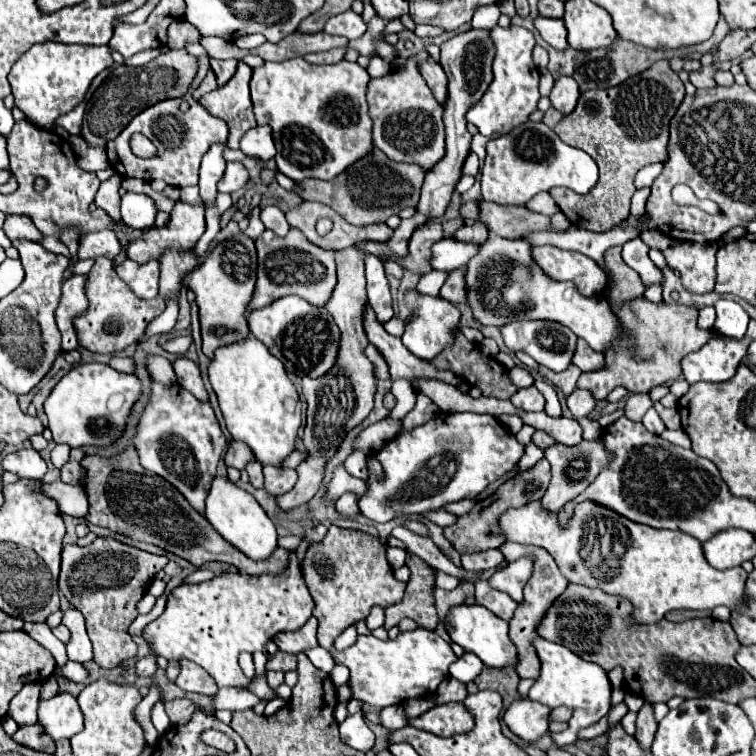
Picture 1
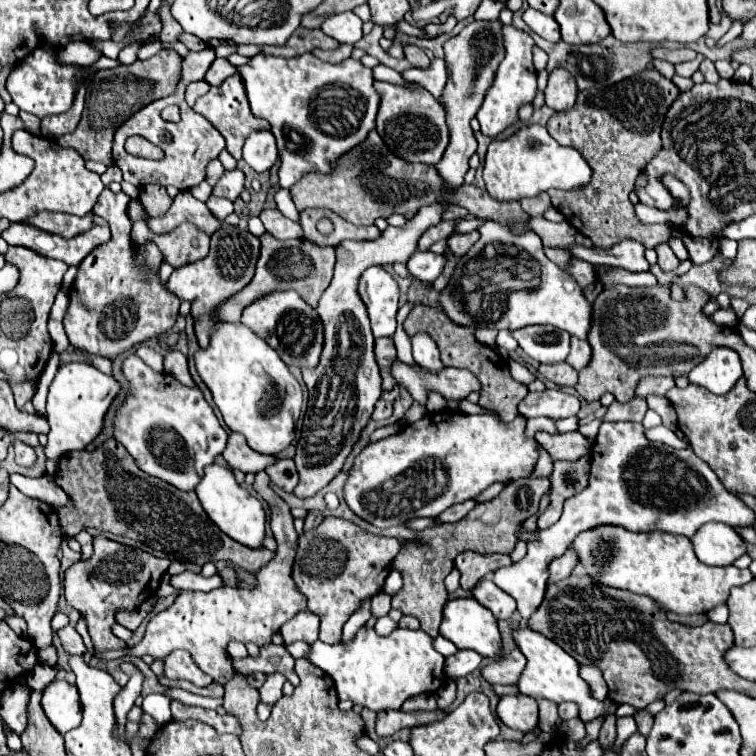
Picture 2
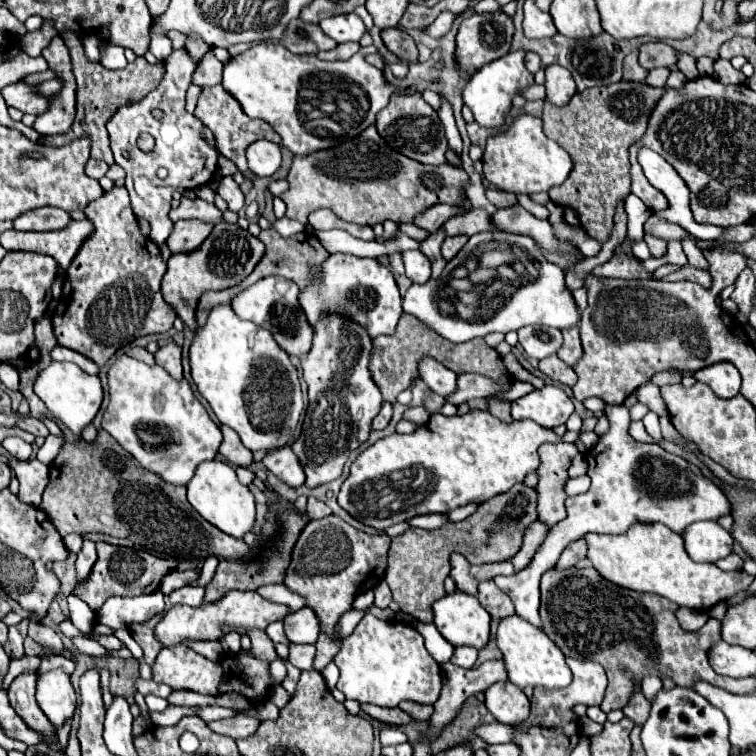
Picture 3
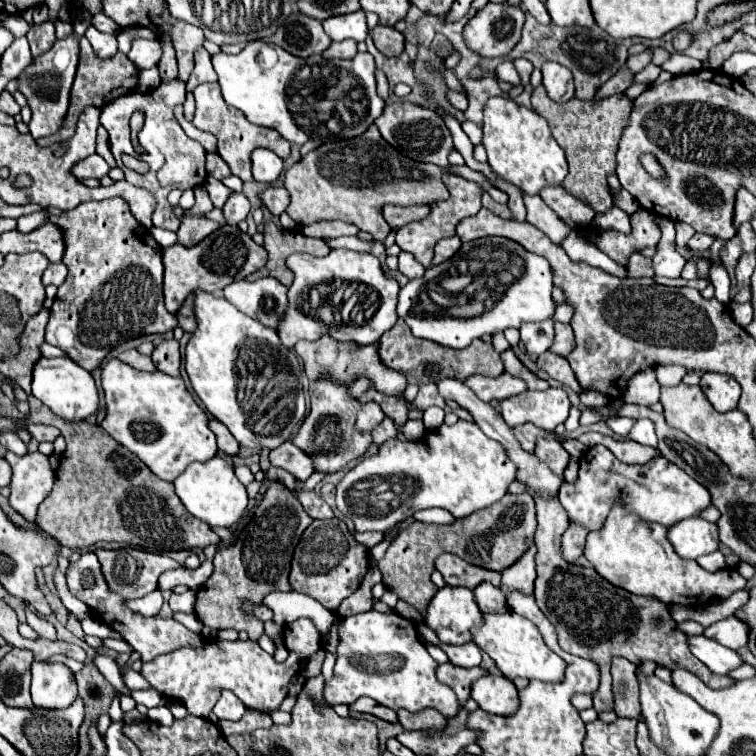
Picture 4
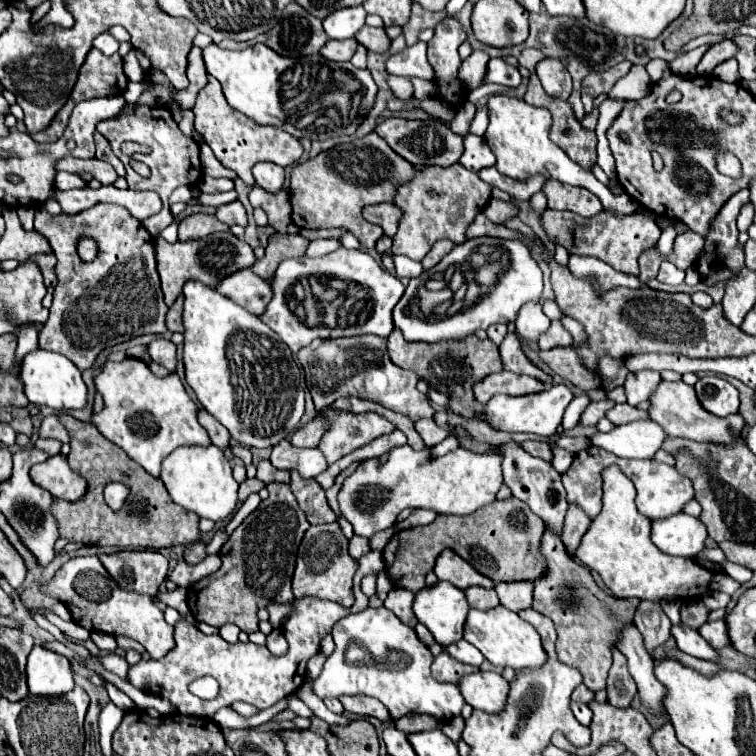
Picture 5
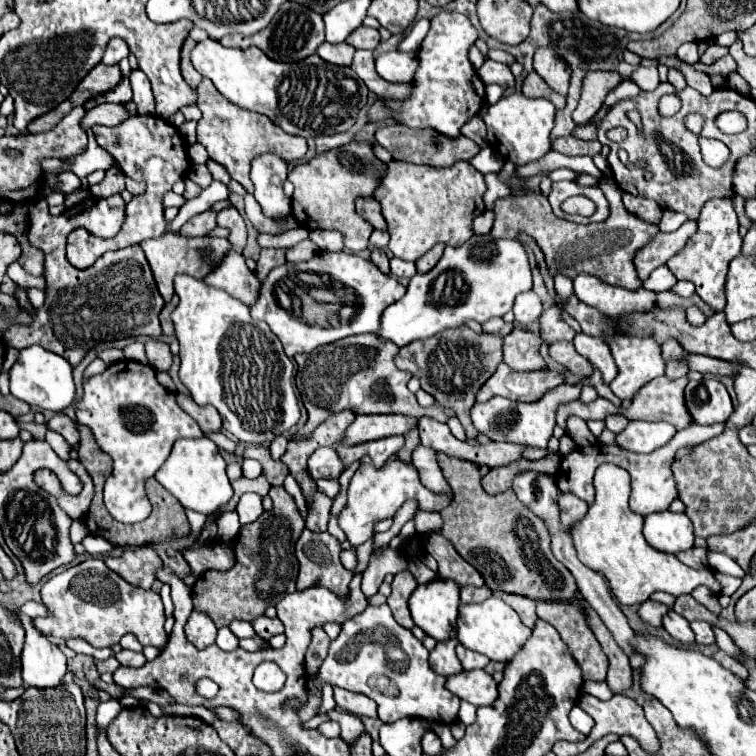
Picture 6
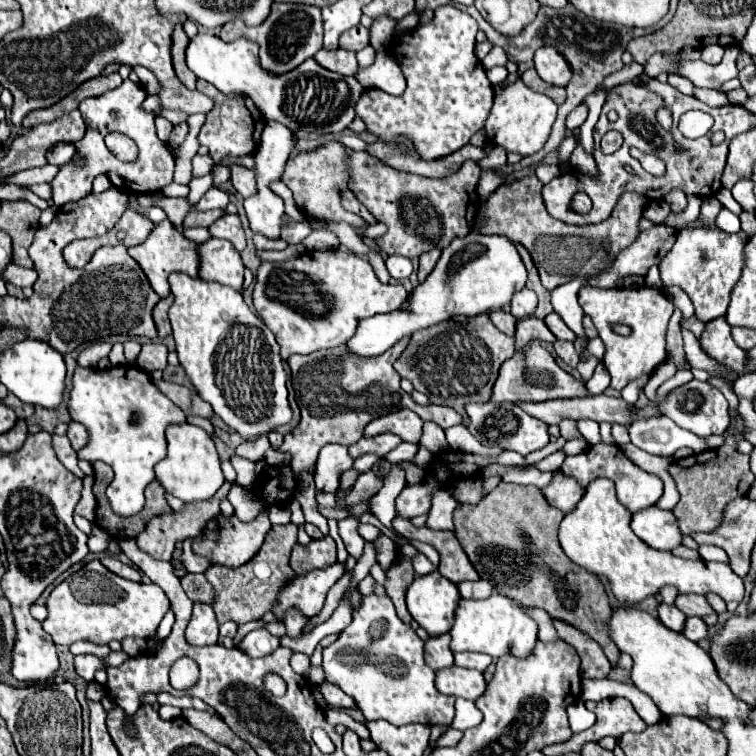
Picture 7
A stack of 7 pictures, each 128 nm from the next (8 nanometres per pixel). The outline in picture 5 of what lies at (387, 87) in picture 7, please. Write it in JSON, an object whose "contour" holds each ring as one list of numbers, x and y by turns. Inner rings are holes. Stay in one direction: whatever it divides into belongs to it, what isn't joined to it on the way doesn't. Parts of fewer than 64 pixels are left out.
{"contour":[[416,42,414,46,404,48,400,54,394,54,386,62,386,70,394,76,418,76,424,80,436,80,436,72,426,56,426,42]]}

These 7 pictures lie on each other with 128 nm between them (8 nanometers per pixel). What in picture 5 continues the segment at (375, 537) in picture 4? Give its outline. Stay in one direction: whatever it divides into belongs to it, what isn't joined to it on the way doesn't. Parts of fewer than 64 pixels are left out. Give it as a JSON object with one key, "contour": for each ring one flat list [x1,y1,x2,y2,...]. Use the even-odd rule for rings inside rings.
{"contour":[[354,536,354,538,350,540,350,548,348,548,348,550,350,550,352,556,358,560,358,558,362,558,364,554,370,552,370,540,368,540,368,538,362,538,362,536]]}

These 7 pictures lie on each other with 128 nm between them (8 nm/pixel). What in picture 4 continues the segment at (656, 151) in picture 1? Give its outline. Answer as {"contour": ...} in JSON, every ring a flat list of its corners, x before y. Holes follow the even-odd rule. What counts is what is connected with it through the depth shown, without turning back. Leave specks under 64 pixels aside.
{"contour":[[544,86,534,88,532,94,534,110,548,120,552,136,566,152,570,174,564,178,564,190,574,198,588,204,596,214,604,214,614,206,612,194,608,190,608,174,616,172,616,152,624,128,628,126,634,100,624,96,624,92,602,98,602,100,580,100,572,98,564,104,558,104,548,98]]}

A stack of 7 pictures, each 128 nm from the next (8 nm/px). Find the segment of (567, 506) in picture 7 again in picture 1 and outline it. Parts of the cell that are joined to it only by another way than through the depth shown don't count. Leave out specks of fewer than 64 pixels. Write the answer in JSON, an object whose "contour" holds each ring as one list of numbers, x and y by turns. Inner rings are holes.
{"contour":[[504,542,500,546,500,552,504,554,506,562,514,562,514,560,518,560,522,556,532,558,532,562,534,562,532,578,524,586,524,602,516,608,514,618,510,620,510,636,512,636,512,642,516,644,518,656,520,656,520,664,516,666,518,676,520,678,534,678,536,680,540,676,540,658,538,658,536,648,534,648,534,640,540,636,538,634,538,624,546,616,544,612,548,612,550,606,554,604,554,600,566,590,568,580,564,580,564,576,560,574,554,558,544,548,538,548,538,546,522,546,522,544,514,544,514,542]]}

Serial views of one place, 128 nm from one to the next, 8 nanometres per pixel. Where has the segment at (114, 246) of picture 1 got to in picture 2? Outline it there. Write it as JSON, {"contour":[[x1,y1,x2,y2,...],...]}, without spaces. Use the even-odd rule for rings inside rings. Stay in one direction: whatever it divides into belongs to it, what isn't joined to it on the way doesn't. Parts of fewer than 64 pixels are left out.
{"contour":[[12,222,2,238,12,246,24,246,36,250,42,256,62,260,66,264,80,264,84,256,88,256,94,248,110,240,110,230,106,226,92,226,90,230,74,236,72,240,64,240,56,234,34,228,26,222]]}

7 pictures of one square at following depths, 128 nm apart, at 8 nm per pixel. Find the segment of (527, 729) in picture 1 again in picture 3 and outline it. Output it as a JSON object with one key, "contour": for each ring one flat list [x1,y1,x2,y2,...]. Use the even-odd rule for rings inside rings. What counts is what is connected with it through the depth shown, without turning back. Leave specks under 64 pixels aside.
{"contour":[[496,682,486,690,486,708,502,724,522,724,530,716,530,700,512,682]]}

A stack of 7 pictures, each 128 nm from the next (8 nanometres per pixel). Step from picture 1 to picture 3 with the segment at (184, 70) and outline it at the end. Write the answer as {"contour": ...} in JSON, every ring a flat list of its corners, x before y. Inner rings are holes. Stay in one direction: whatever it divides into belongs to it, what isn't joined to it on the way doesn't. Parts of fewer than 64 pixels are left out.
{"contour":[[68,32,68,36,62,36,68,50,70,50,70,58,72,58,72,72,76,76,76,84,78,84,78,114,76,120,72,124,72,128,66,134,60,136,46,136,42,142,46,146,66,146,78,138,88,136,90,138,90,156,96,160,104,160,106,164,114,164,112,158,112,150,108,144,108,132,106,132,106,122,118,112,118,108,130,104,130,102,140,102,148,92,152,92,154,88,158,88,160,80,164,78,166,72,166,64,158,62,158,64,150,64,146,62,146,58,138,58,136,62,128,64,124,70,108,70,102,64,90,64,84,56,82,50,82,38,78,34]]}

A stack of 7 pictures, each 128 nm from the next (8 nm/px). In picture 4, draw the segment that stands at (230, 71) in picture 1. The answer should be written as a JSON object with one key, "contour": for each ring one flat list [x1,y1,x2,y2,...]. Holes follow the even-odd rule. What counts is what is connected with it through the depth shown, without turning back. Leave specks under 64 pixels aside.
{"contour":[[198,48,194,60,196,60,196,66,194,66,194,70,192,70,192,74,190,74,188,82,186,82,188,92,192,92,198,84,218,82,218,76,216,76,214,66,212,66,212,56,204,48]]}

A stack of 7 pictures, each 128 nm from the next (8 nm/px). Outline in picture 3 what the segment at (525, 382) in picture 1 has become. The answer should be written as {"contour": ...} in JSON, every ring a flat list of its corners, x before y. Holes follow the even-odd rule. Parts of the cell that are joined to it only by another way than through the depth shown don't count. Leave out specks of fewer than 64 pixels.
{"contour":[[508,354,508,356,504,356,502,358,504,360,504,366,508,368,508,372,510,372,510,376,514,378,514,380,522,380,522,382,530,382,530,384,534,384,536,388,544,388,544,380,542,378,536,378,534,374,530,374,512,354]]}

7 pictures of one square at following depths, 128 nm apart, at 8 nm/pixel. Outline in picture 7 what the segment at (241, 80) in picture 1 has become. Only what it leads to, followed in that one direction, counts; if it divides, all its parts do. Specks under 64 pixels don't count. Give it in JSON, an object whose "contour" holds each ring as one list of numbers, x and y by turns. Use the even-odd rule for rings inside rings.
{"contour":[[198,80,196,88,214,100,214,108,206,114,206,122,198,134,198,142,210,150,210,158,214,160,214,164,222,162,224,158,242,158,254,154,260,144,264,124,260,116,256,118,256,110,252,108,252,104,244,96,224,96,206,80],[232,164,232,166,228,166,228,168,230,168,230,174,232,174,230,182,234,184,236,192,242,194,244,198,252,196,252,192,256,192,256,184,254,184,254,174,252,174,252,170,244,168,242,164]]}

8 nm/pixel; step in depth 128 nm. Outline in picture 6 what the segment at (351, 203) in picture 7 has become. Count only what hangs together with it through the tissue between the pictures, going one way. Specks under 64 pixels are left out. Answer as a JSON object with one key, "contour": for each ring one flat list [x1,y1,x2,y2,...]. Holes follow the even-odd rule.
{"contour":[[360,198,356,202,356,208,362,214,362,218,368,220,376,230,386,230,388,224,386,224,386,220,382,216,382,206,374,198]]}

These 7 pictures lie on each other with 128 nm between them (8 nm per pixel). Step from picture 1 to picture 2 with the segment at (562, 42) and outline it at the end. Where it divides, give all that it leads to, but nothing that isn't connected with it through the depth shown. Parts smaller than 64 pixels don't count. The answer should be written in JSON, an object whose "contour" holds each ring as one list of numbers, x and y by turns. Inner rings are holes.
{"contour":[[528,8,522,18,524,18,524,22,528,24,528,28,530,28,534,34,542,36,544,40,554,42,554,44,562,40,562,38,560,38,560,26,558,26,558,22,556,22,552,16,546,16,546,14,542,14,542,12,534,10,534,8]]}

